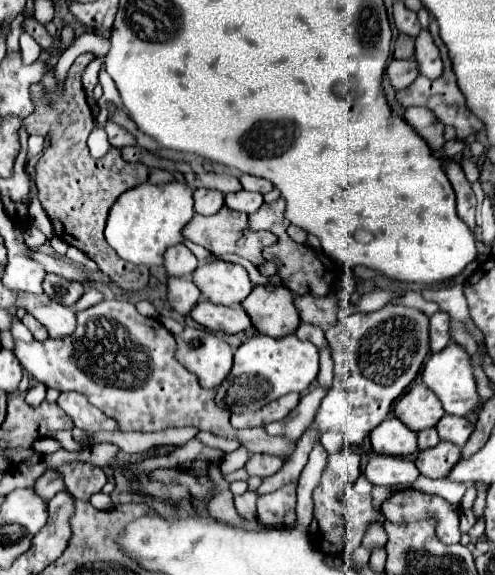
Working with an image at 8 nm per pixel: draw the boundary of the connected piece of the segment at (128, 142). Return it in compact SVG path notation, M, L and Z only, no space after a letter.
M107 122L105 130L107 130L107 136L109 136L111 146L125 148L125 146L133 146L133 144L135 144L135 136L133 136L133 134L129 134L125 128L117 126L115 122Z

